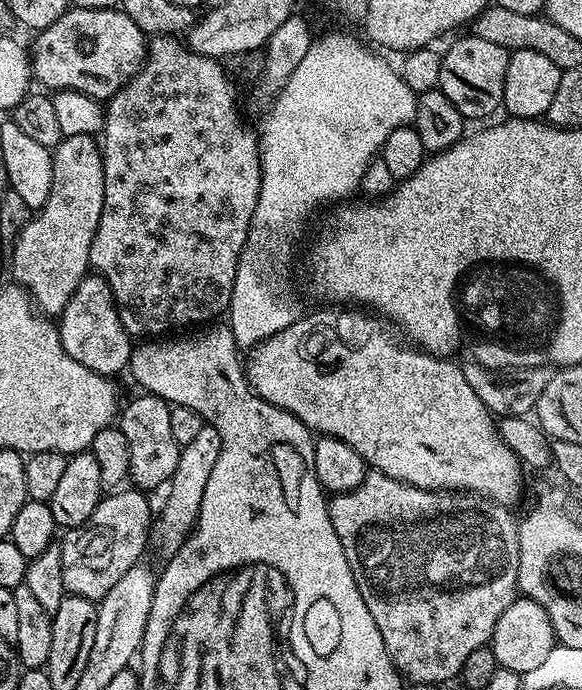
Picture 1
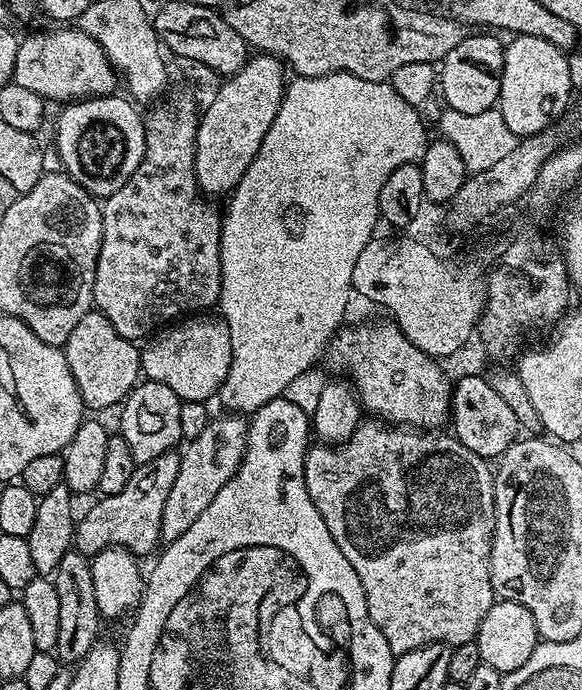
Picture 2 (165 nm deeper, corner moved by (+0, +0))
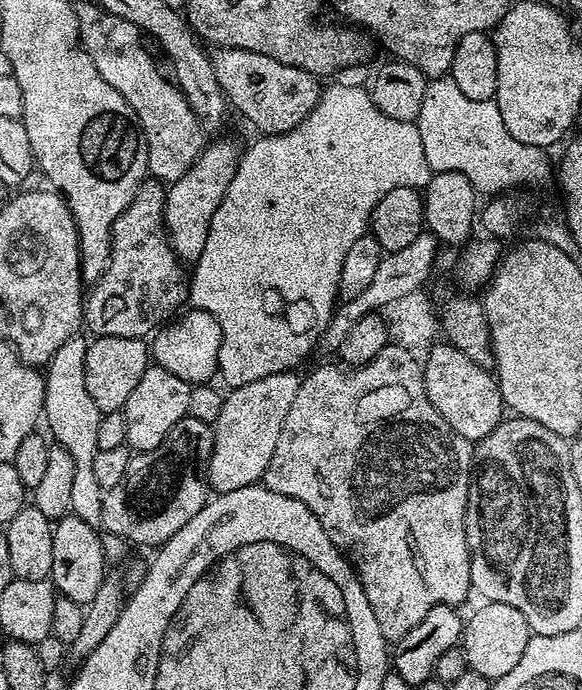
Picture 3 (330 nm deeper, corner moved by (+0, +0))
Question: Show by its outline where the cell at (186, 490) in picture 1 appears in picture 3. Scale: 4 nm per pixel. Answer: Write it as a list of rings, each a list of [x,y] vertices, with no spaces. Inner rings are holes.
[[[332,84],[323,89],[320,94],[320,101],[314,106],[314,110],[310,110],[310,114],[298,126],[294,126],[294,130],[283,132],[277,136],[261,135],[260,140],[253,142],[249,148],[243,149],[240,161],[238,162],[238,170],[234,174],[234,182],[230,182],[230,190],[226,190],[226,198],[222,198],[222,206],[218,206],[218,210],[214,214],[214,218],[210,222],[210,234],[206,238],[206,250],[202,250],[202,254],[194,261],[193,270],[190,272],[190,283],[188,286],[188,300],[192,308],[198,310],[206,310],[210,314],[214,314],[214,318],[218,318],[218,326],[222,326],[222,346],[220,347],[220,354],[218,362],[220,363],[218,369],[219,379],[224,379],[228,383],[229,389],[237,388],[238,386],[246,386],[246,382],[258,382],[258,378],[266,378],[266,374],[278,374],[279,372],[291,372],[299,369],[299,364],[311,354],[312,351],[317,351],[320,343],[320,337],[324,335],[326,326],[330,322],[332,313],[335,312],[338,303],[338,285],[340,283],[340,275],[342,274],[342,262],[345,261],[346,252],[350,249],[358,238],[362,238],[364,233],[367,233],[370,228],[370,221],[372,218],[372,211],[374,206],[378,206],[378,202],[382,202],[382,198],[386,198],[386,194],[390,194],[390,190],[395,188],[415,188],[423,190],[430,182],[432,177],[432,168],[430,163],[426,160],[425,147],[422,146],[422,137],[419,133],[419,126],[416,122],[410,120],[399,120],[398,118],[390,118],[390,114],[382,114],[382,110],[378,110],[372,101],[371,91],[367,87],[359,88],[356,84]]]

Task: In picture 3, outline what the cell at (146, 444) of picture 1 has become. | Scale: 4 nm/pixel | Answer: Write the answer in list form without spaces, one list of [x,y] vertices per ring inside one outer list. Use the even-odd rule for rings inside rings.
[[[150,366],[146,374],[138,381],[138,386],[126,398],[122,409],[126,418],[126,434],[124,439],[127,447],[131,448],[133,453],[149,452],[154,450],[174,430],[174,426],[184,416],[188,415],[190,406],[190,393],[193,385],[187,384],[178,374],[170,374],[170,370]]]

